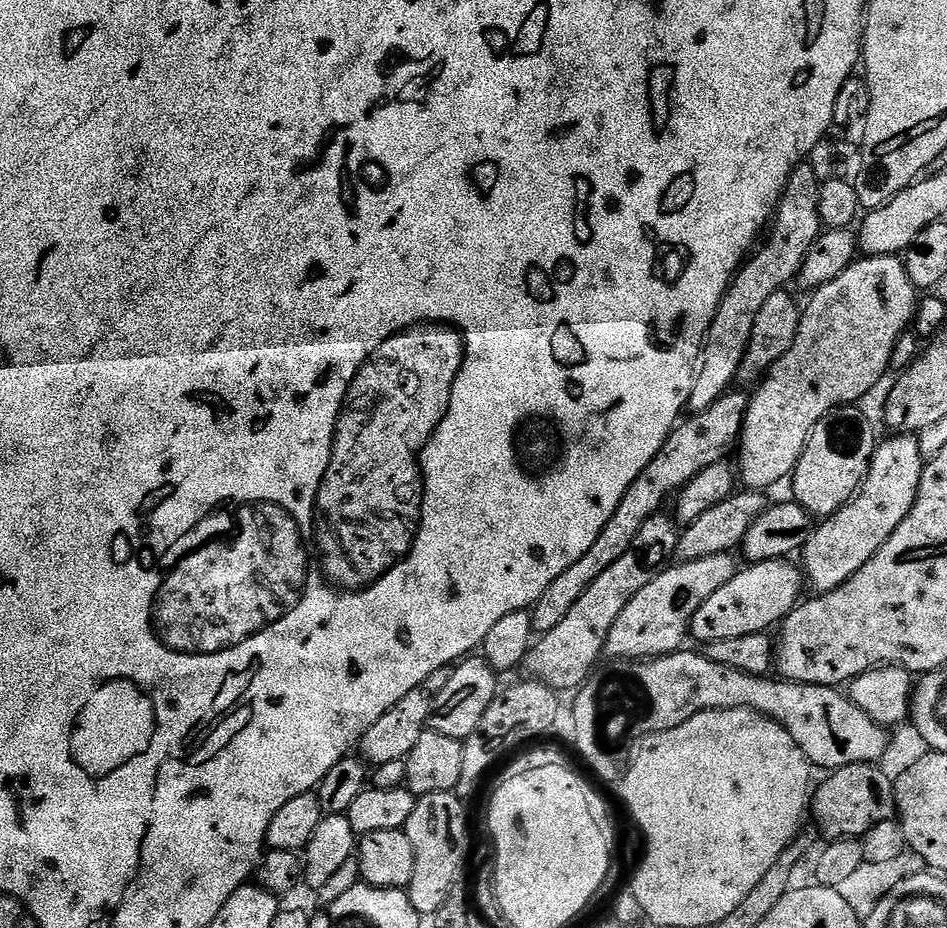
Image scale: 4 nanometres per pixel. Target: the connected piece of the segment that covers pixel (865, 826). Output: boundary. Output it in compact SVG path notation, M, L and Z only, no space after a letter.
M851 764L845 768L835 769L832 776L820 789L815 789L810 800L810 812L816 815L816 824L820 827L820 832L825 836L825 841L834 840L854 840L863 838L871 828L878 826L882 822L893 819L897 815L896 810L896 785L893 777L888 777L886 773L876 764Z

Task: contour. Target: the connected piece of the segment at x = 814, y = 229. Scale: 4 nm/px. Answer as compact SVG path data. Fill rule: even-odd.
M805 162L795 168L788 180L788 189L784 191L784 197L771 221L768 241L767 236L763 241L764 249L760 253L757 251L737 271L723 302L718 306L716 317L712 319L712 329L708 332L696 385L692 397L688 399L688 408L693 413L706 410L733 387L751 340L756 315L772 294L787 289L787 284L799 277L802 264L806 262L806 254L810 254L814 242L822 235L817 193L818 181L811 163Z

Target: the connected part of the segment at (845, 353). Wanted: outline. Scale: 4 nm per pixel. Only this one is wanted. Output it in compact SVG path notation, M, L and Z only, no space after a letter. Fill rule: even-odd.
M869 256L857 259L843 274L838 278L834 278L834 282L823 284L821 288L815 289L811 296L812 301L808 305L803 305L800 314L800 325L798 326L797 337L794 338L794 344L790 346L789 352L769 369L759 386L755 389L755 391L757 390L756 394L754 392L751 395L748 403L748 414L744 419L744 430L738 445L740 464L744 467L742 470L739 469L738 476L745 489L769 490L768 488L782 483L783 480L785 483L791 477L792 471L798 466L798 462L806 450L806 442L810 438L814 426L818 426L818 422L822 422L822 418L828 415L829 412L860 402L856 400L862 399L883 378L884 371L890 368L892 364L892 352L895 350L896 343L899 342L902 335L909 331L918 307L918 289L908 276L908 271L904 269L904 261L900 256Z

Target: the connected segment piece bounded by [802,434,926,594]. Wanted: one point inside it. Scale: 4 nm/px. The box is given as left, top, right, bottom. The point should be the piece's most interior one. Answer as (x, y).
(841, 544)

